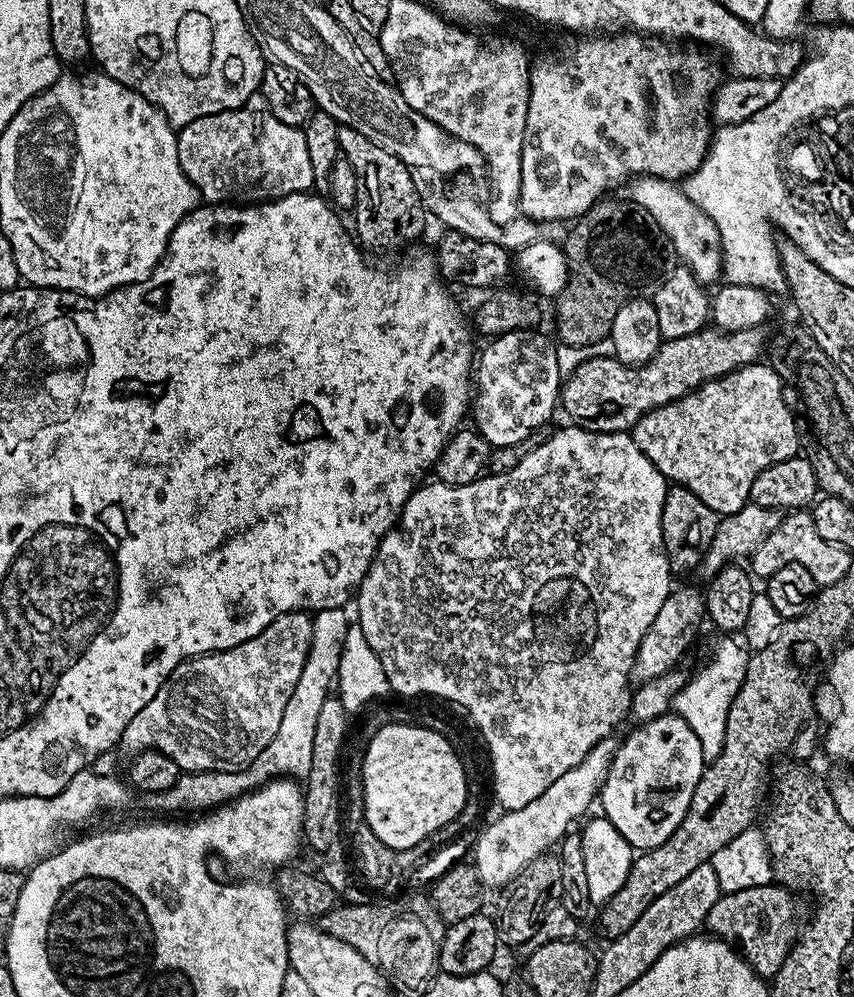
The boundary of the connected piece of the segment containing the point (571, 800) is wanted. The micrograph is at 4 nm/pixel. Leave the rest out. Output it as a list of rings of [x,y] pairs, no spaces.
[[[609,738],[598,742],[574,770],[566,770],[558,782],[546,786],[530,806],[522,806],[513,812],[505,811],[476,840],[476,858],[474,865],[480,876],[480,881],[489,889],[503,889],[515,878],[530,861],[545,855],[551,846],[559,845],[565,836],[569,835],[572,823],[587,810],[597,799],[599,790],[608,776],[608,767],[616,756],[618,744]]]

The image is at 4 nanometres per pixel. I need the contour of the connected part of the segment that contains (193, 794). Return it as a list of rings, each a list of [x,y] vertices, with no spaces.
[[[327,608],[312,616],[312,641],[306,666],[302,666],[302,675],[290,702],[286,702],[286,711],[278,726],[278,734],[258,754],[258,758],[249,760],[243,768],[235,772],[184,772],[170,786],[161,792],[149,792],[143,797],[148,808],[158,808],[162,812],[192,812],[188,814],[207,814],[222,804],[230,804],[247,792],[254,792],[260,785],[277,778],[305,778],[310,774],[310,762],[313,757],[314,728],[317,725],[318,712],[329,698],[340,670],[340,655],[346,642],[350,627],[347,611],[344,608]]]

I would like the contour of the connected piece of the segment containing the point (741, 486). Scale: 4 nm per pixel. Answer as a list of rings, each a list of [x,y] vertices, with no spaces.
[[[764,362],[747,364],[716,380],[707,380],[702,387],[687,392],[674,402],[652,408],[630,429],[630,435],[642,454],[654,462],[665,480],[698,494],[698,498],[702,498],[710,510],[726,517],[742,510],[749,503],[750,486],[754,486],[754,478],[758,478],[766,466],[782,462],[801,451],[802,436],[798,431],[798,420],[796,424],[784,401],[784,392],[785,385],[771,366]]]

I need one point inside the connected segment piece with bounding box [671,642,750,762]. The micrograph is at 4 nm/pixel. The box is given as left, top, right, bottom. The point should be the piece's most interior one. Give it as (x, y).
(704, 701)

